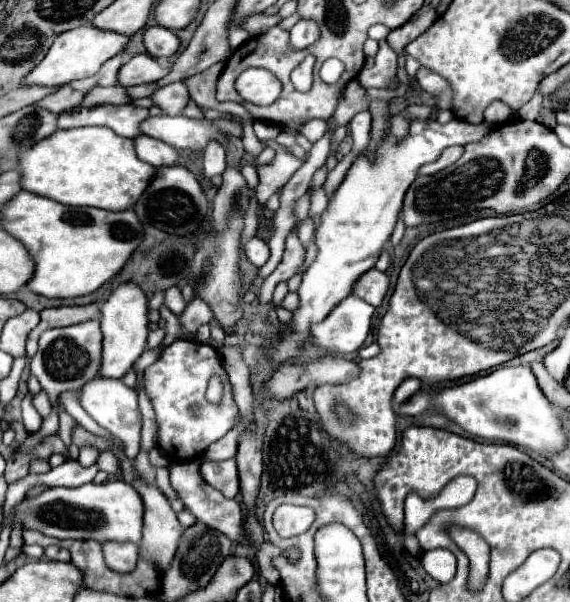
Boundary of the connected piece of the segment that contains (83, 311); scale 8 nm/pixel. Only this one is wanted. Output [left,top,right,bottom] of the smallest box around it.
[27,303,101,359]

